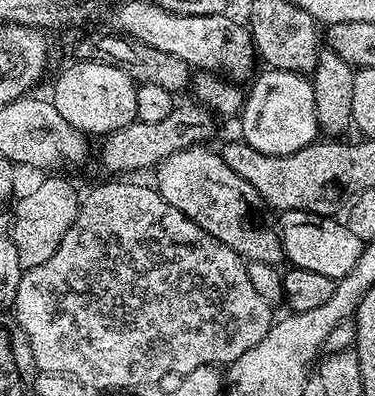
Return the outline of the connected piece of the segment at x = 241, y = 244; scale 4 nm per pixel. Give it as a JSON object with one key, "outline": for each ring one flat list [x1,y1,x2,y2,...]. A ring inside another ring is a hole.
{"outline":[[202,144,189,149,181,149,165,158,156,167,155,189,171,204,179,208,192,222,199,224,215,240,227,244,246,263,259,262,280,267,285,262,281,238,272,225,264,226,253,218,249,206,265,206,263,196,251,188,251,184,229,168,218,151,209,150]]}

